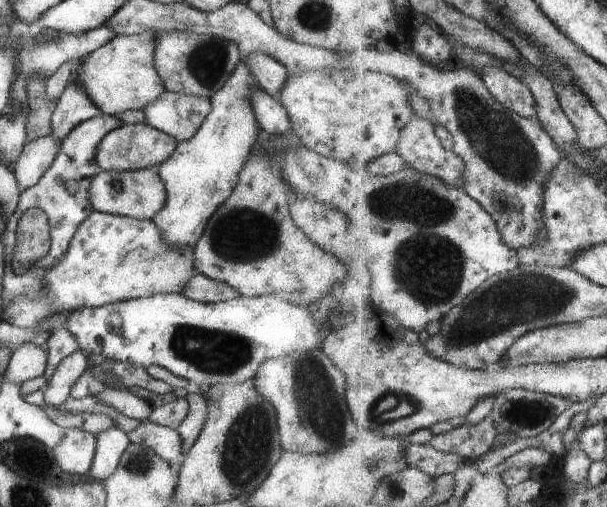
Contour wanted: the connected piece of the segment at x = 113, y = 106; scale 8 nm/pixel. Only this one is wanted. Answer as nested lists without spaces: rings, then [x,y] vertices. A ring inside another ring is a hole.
[[[155,31],[115,35],[107,44],[86,55],[82,63],[78,62],[69,81],[78,84],[103,114],[116,115],[128,110],[142,110],[164,91],[164,84],[153,64],[157,35]]]

